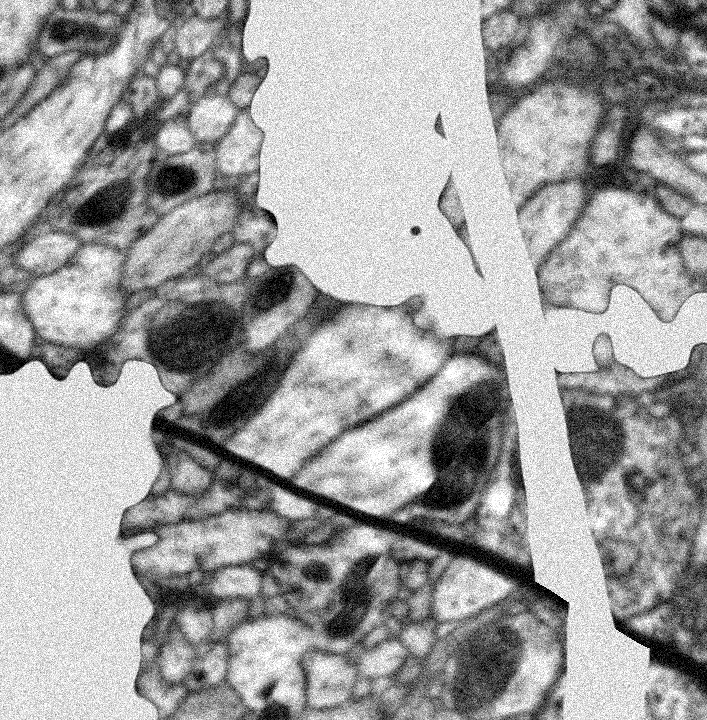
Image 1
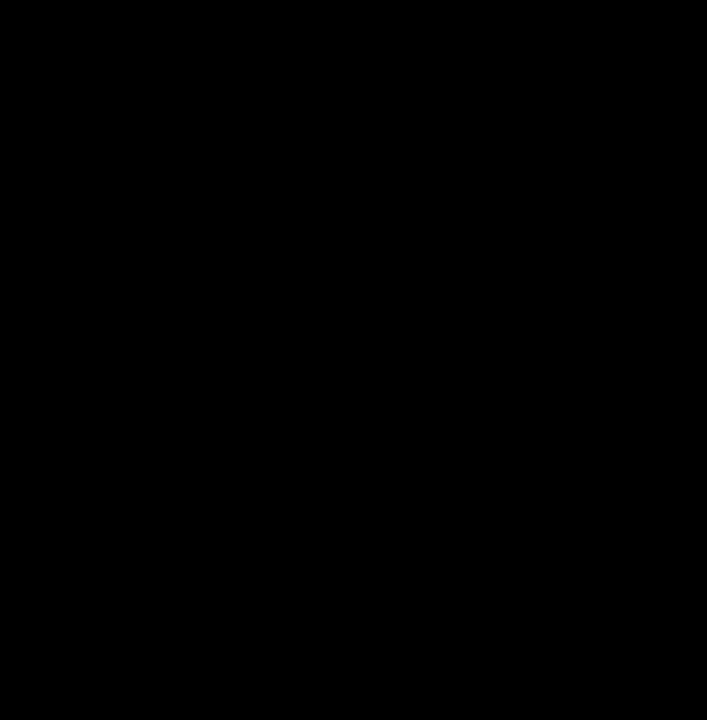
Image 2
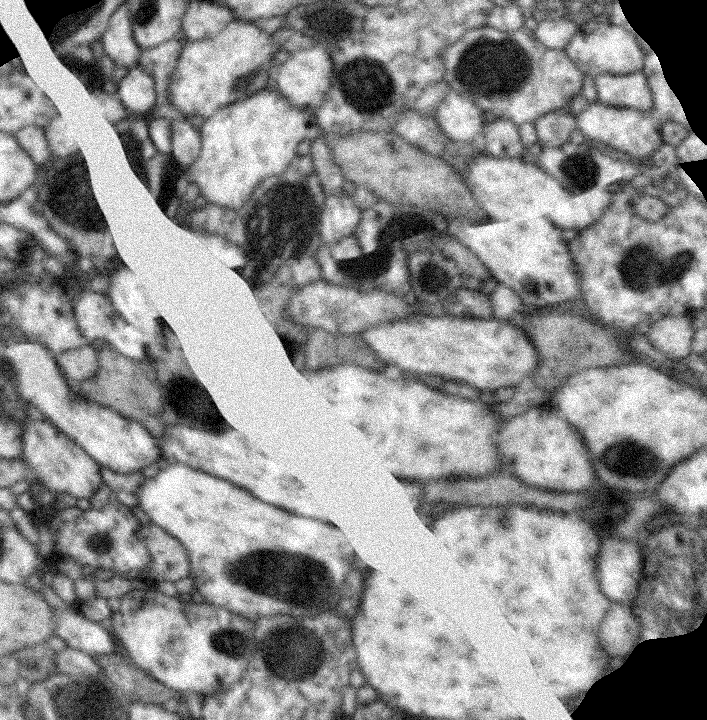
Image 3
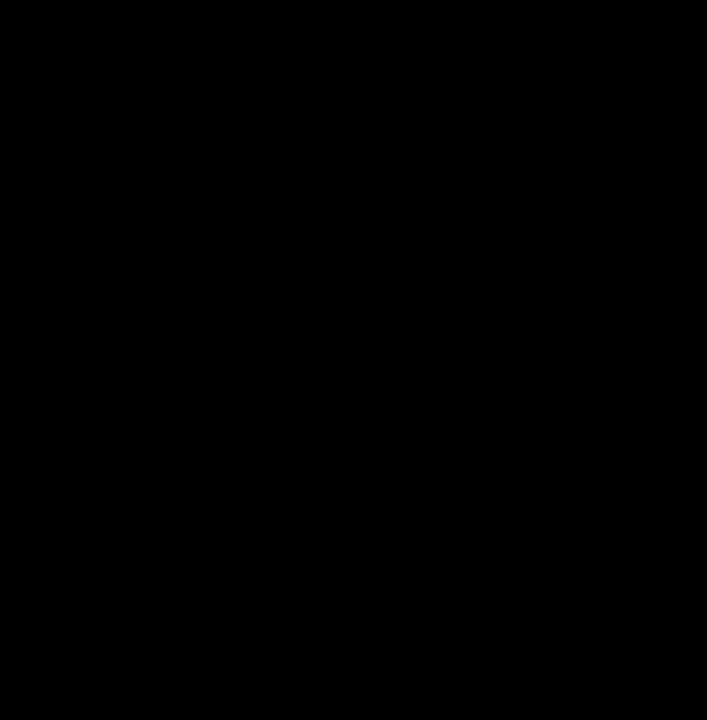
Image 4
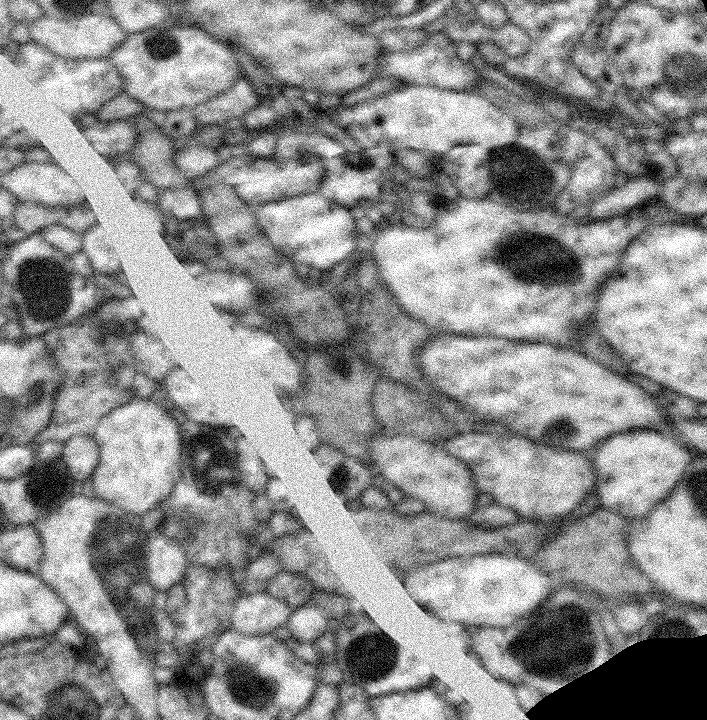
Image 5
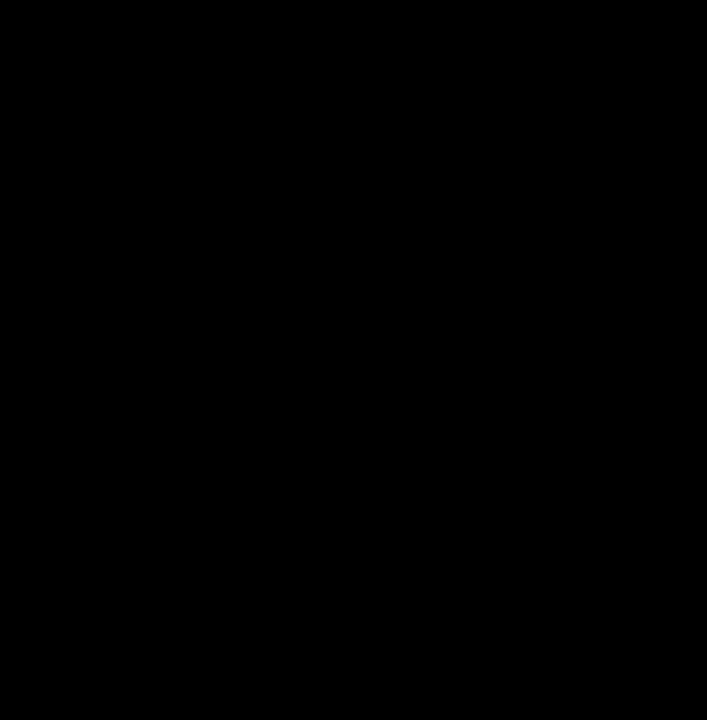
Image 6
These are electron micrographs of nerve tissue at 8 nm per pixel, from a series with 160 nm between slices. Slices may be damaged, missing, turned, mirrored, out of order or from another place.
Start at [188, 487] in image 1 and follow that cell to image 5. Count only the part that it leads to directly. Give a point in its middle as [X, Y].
[234, 293]

